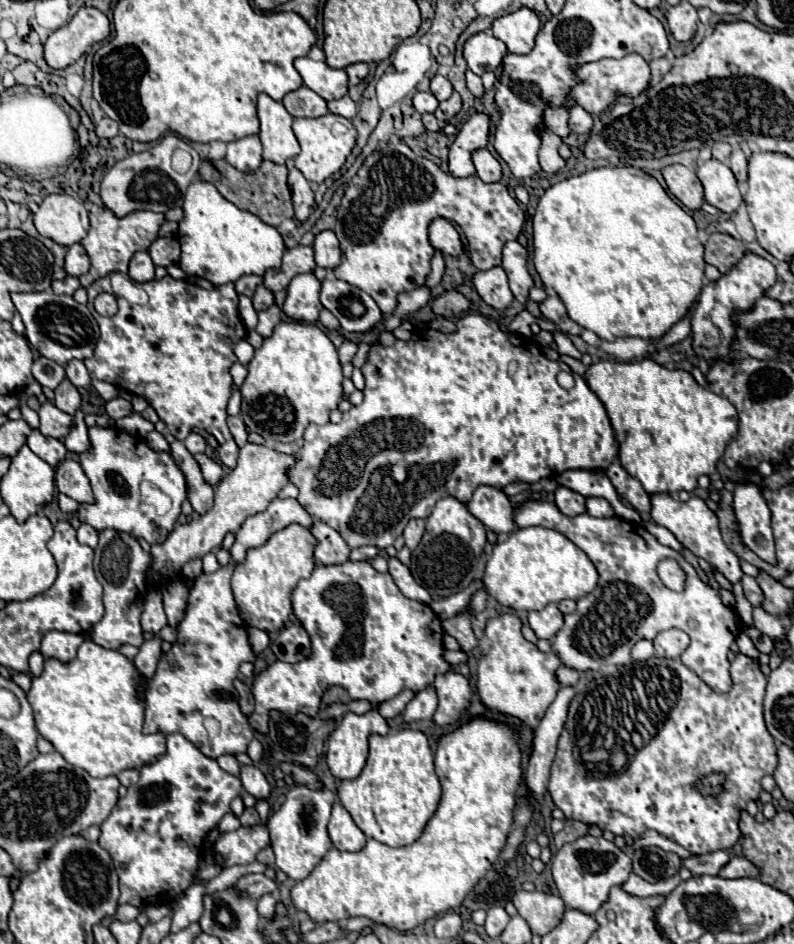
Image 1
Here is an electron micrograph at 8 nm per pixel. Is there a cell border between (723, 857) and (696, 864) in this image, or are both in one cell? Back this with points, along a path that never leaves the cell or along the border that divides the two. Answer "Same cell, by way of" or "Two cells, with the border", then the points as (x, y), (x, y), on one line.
Same cell, by way of (700, 868)

